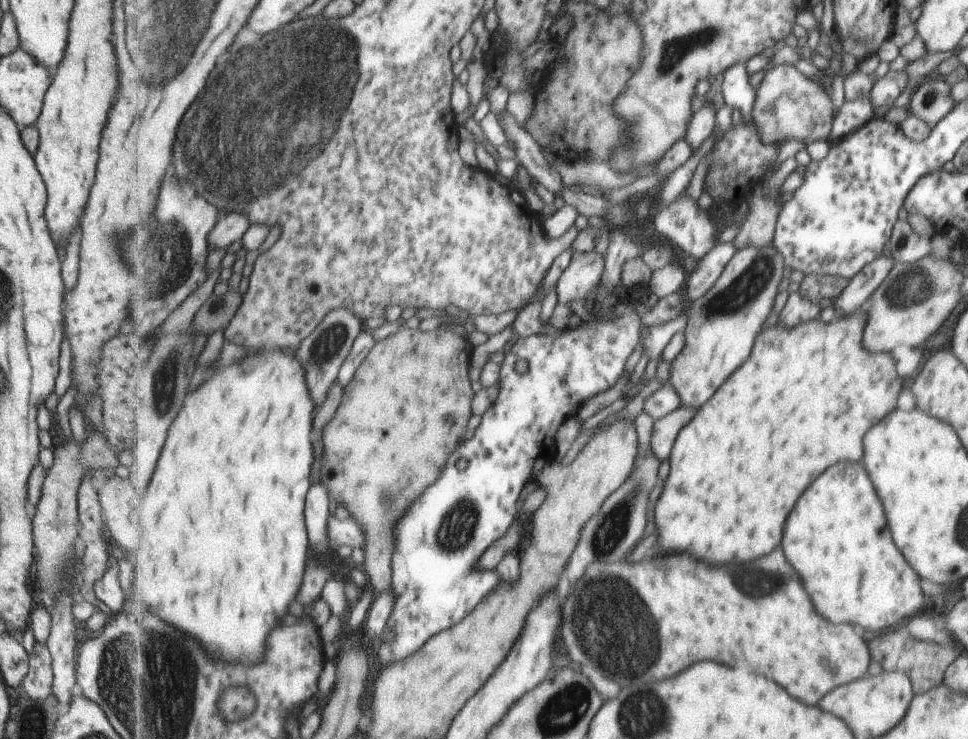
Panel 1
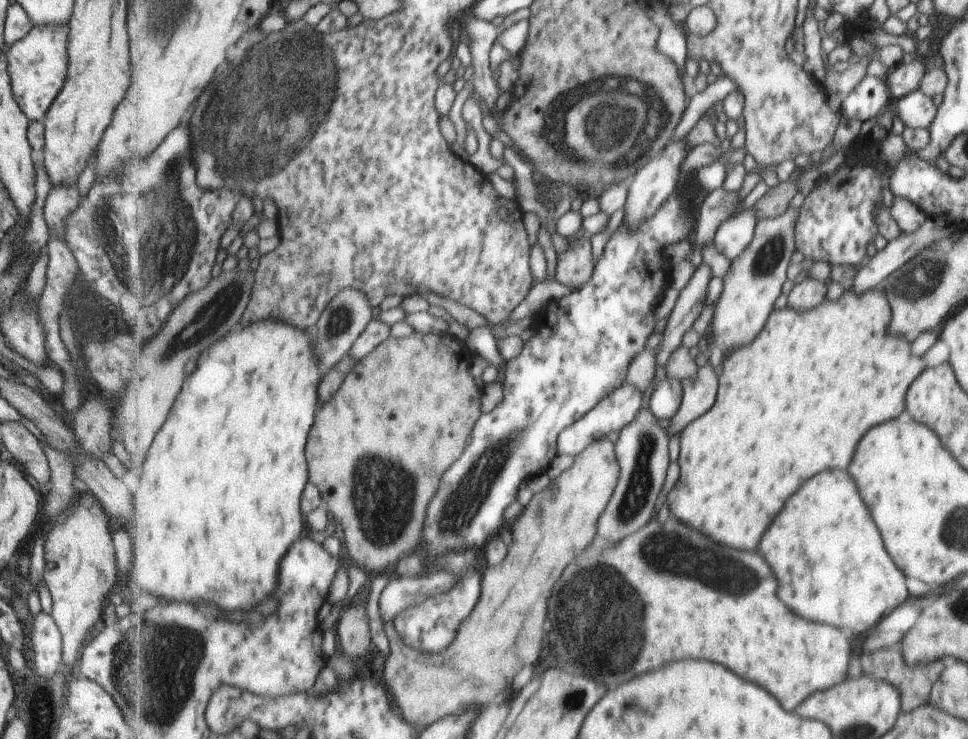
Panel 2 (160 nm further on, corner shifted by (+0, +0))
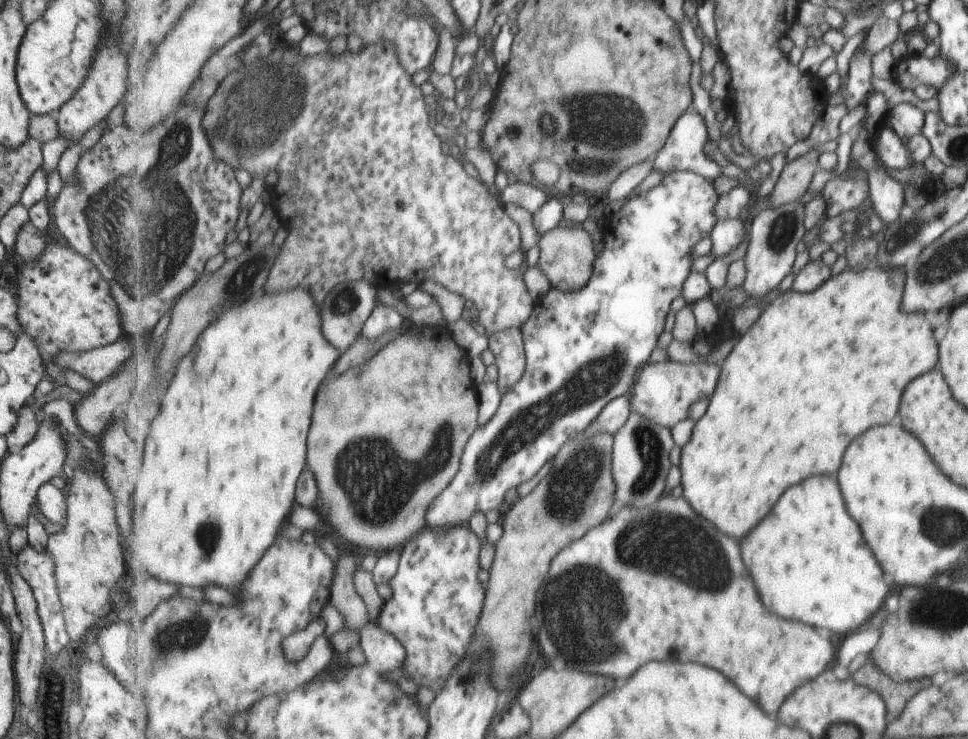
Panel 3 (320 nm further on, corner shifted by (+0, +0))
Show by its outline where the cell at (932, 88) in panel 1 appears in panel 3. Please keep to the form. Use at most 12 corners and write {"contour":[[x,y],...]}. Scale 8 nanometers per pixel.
{"contour":[[898,103],[887,112],[885,125],[901,140],[918,135],[921,110]]}

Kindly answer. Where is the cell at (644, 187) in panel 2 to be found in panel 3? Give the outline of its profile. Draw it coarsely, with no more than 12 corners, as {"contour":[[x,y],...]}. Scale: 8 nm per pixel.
{"contour":[[685,111],[655,158],[654,170],[721,176],[704,151],[711,133]]}

